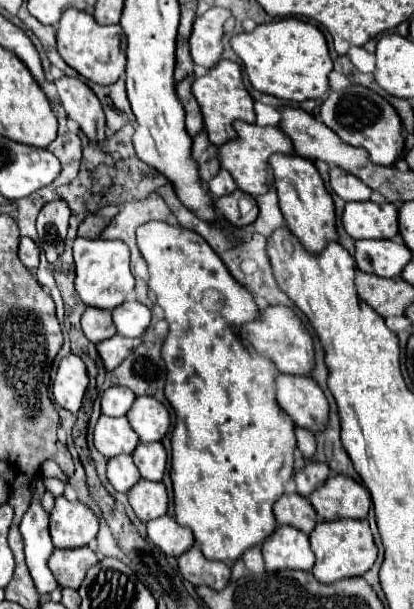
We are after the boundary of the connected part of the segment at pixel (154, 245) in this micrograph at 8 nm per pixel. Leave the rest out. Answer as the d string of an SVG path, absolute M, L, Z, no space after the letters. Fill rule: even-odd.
M147 222L147 224L139 226L139 230L137 230L137 244L139 244L141 256L145 258L145 262L149 266L149 274L151 274L149 286L157 294L157 304L163 308L165 320L169 322L167 344L163 344L163 360L167 366L165 396L177 414L177 424L175 424L175 430L171 436L171 480L173 480L173 492L175 492L175 498L173 498L175 518L181 526L187 526L193 530L195 540L201 546L205 558L233 564L235 560L239 560L243 556L245 550L249 550L253 546L261 546L273 534L273 530L277 526L275 516L273 516L273 504L285 492L285 484L293 476L293 450L297 446L297 440L295 440L295 426L293 426L291 418L287 418L287 414L283 414L283 410L279 408L279 404L275 400L275 378L279 376L279 370L265 356L261 356L253 348L245 346L241 342L241 338L237 336L237 328L241 328L245 322L255 320L259 316L259 306L253 302L249 290L231 278L231 274L225 270L221 258L217 254L213 254L211 246L207 246L207 242L197 232L187 230L183 226L171 226L167 222Z

